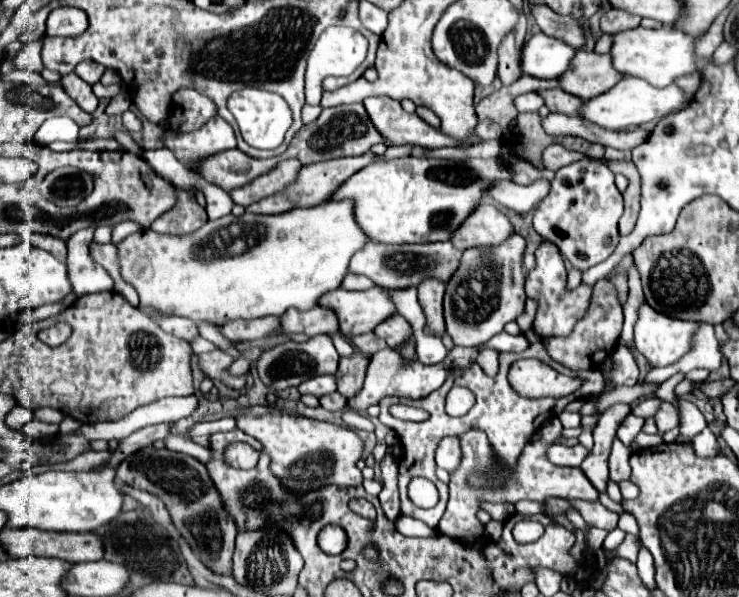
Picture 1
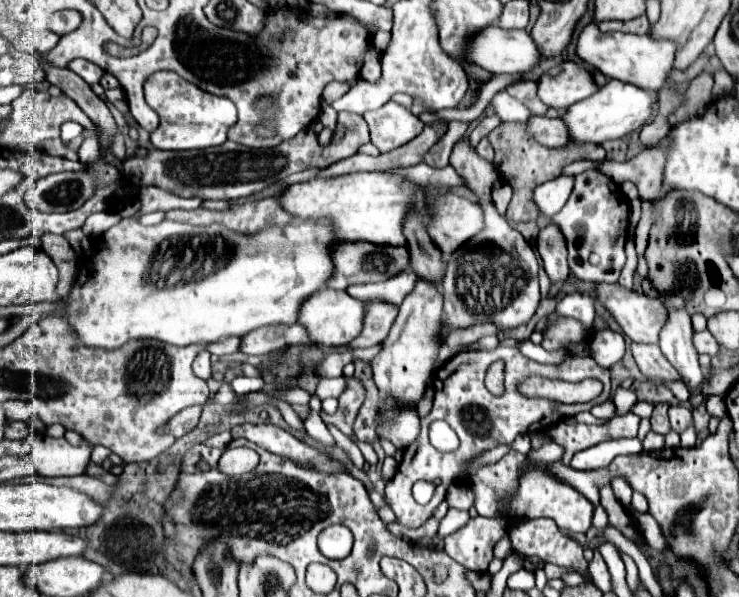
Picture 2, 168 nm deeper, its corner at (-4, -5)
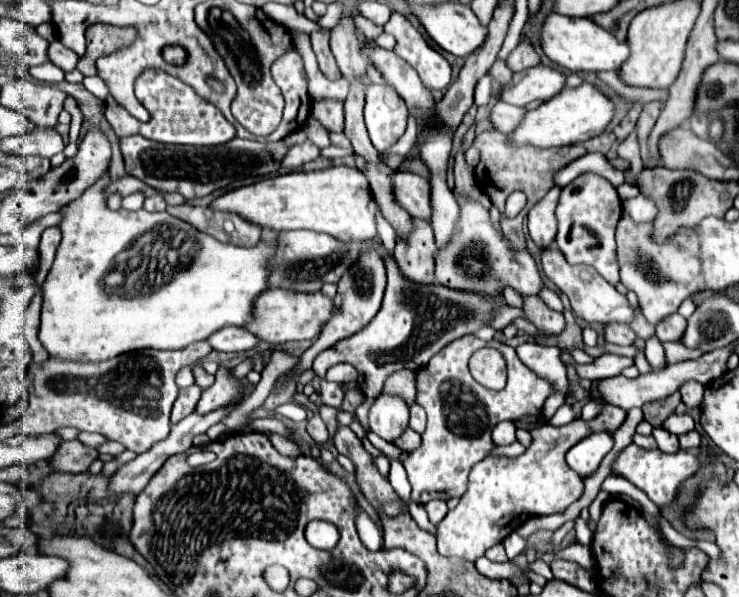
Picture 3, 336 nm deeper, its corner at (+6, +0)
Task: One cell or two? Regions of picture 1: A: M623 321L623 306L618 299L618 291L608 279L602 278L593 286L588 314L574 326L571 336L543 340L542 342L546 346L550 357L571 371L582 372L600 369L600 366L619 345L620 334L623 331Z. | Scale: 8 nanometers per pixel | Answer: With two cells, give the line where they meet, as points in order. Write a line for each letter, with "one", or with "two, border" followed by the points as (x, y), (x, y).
A: one

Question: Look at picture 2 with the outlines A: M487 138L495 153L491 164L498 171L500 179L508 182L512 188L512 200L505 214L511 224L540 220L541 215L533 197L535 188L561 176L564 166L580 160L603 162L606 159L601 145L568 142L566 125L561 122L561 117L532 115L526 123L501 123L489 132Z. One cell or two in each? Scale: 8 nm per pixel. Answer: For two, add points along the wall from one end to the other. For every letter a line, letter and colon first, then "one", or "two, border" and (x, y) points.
A: two, border (525, 123), (525, 131), (534, 140), (547, 147), (557, 147), (568, 142)

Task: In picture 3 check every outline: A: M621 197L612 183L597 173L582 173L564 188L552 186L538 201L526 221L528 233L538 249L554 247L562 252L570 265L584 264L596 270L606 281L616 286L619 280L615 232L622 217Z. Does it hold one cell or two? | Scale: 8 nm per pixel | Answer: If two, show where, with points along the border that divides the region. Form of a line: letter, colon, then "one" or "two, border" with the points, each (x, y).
A: two, border (561, 188), (554, 209), (557, 229), (554, 246)

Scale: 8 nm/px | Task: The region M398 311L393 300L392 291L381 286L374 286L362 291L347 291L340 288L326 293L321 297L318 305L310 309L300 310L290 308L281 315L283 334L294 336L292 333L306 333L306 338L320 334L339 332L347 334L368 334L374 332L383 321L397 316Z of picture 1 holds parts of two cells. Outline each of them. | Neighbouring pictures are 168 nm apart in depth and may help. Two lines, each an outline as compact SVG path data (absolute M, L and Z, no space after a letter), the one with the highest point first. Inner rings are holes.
M340 286L322 296L319 305L334 309L343 336L372 333L383 321L398 314L392 291L381 286L362 291L347 291Z
M319 304L305 310L288 309L281 315L281 325L283 334L306 333L306 338L339 332L339 319L334 309Z

